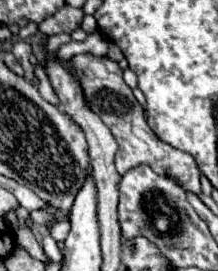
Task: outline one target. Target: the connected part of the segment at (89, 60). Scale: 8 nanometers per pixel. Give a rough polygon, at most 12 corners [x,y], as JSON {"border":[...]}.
{"border":[[71,58],[119,144],[119,174],[147,164],[201,192],[195,158],[161,142],[117,62]]}

